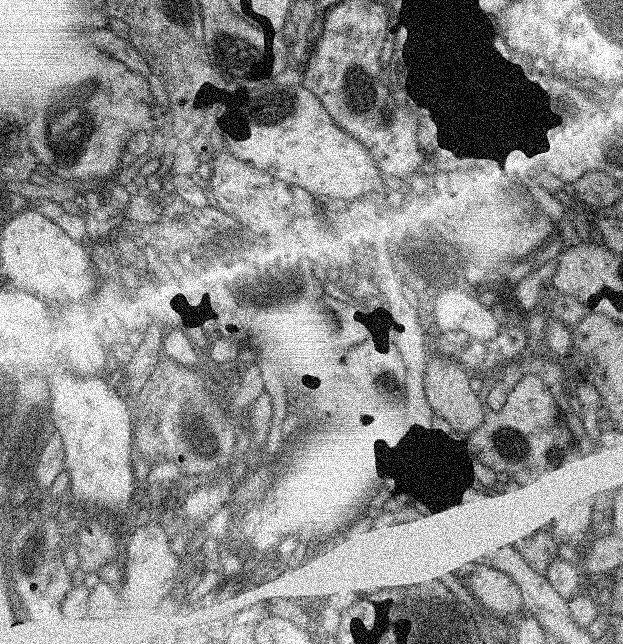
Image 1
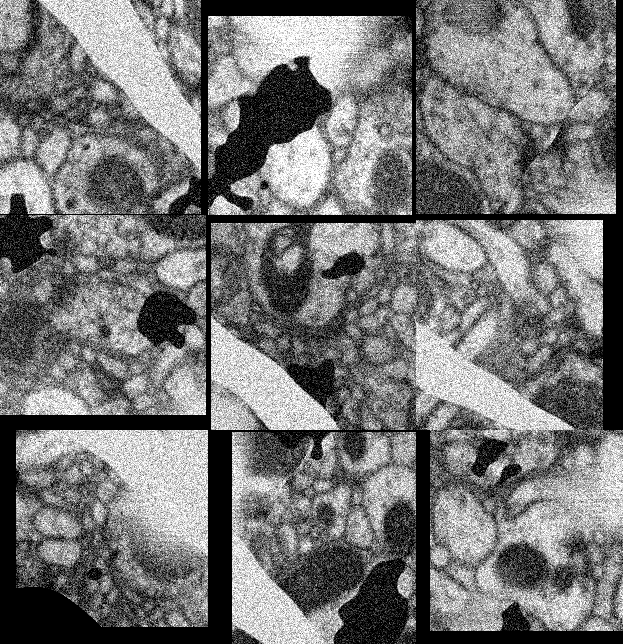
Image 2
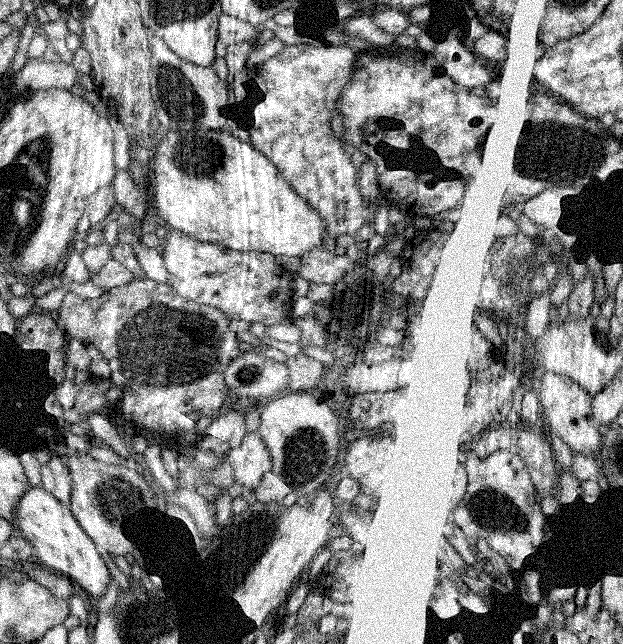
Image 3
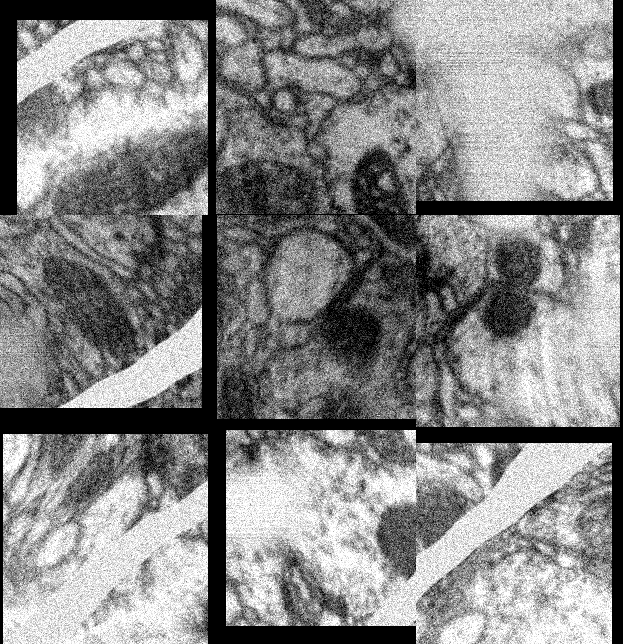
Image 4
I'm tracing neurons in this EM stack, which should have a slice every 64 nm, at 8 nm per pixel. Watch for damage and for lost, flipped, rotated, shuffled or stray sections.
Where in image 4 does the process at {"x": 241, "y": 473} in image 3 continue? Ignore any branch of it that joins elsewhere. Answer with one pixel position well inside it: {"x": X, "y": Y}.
{"x": 189, "y": 62}

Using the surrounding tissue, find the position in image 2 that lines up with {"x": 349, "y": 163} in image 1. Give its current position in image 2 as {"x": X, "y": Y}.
{"x": 556, "y": 92}

